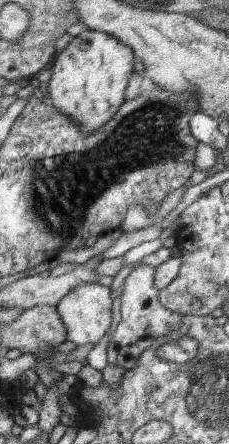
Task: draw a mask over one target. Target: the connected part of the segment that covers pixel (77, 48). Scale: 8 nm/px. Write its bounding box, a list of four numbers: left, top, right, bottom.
[43,29,134,133]

